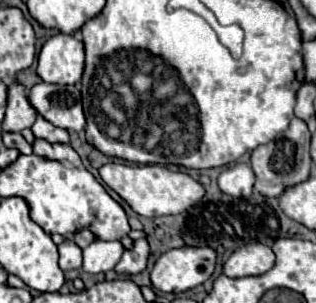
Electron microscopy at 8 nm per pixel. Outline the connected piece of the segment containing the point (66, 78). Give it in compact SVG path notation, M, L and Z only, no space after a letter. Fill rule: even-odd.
M53 35L45 41L39 53L37 75L47 83L73 85L81 81L85 65L83 41L73 35Z

